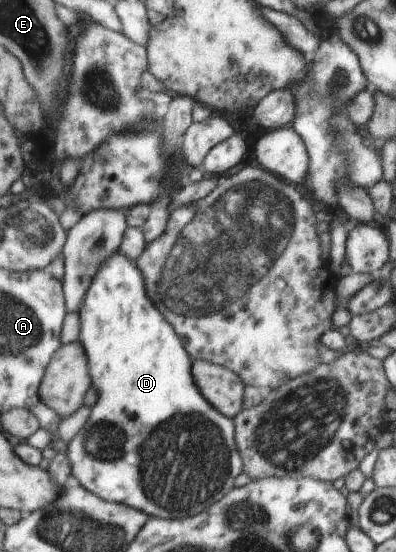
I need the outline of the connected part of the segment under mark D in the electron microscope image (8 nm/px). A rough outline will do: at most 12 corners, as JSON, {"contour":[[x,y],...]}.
{"contour":[[136,260],[80,310],[90,492],[196,516],[235,487],[235,419]]}

